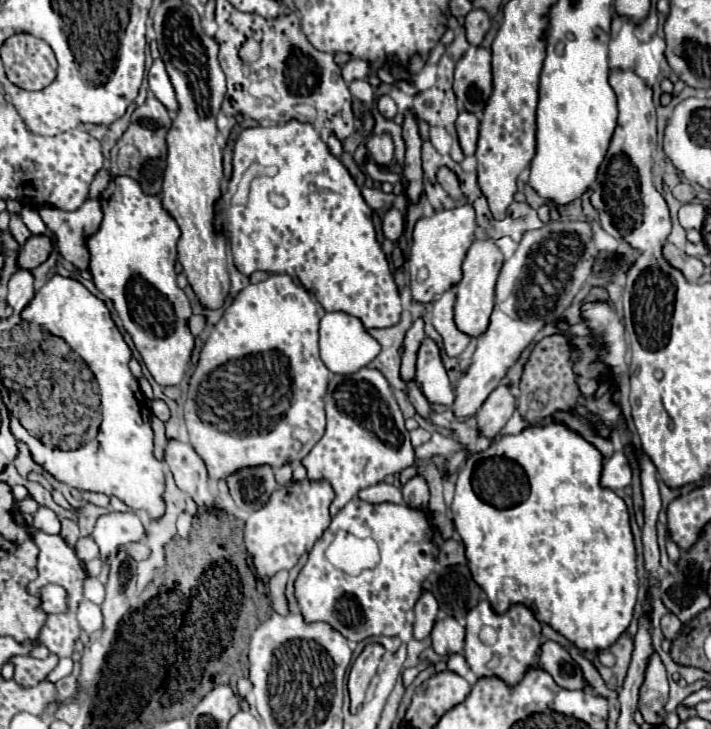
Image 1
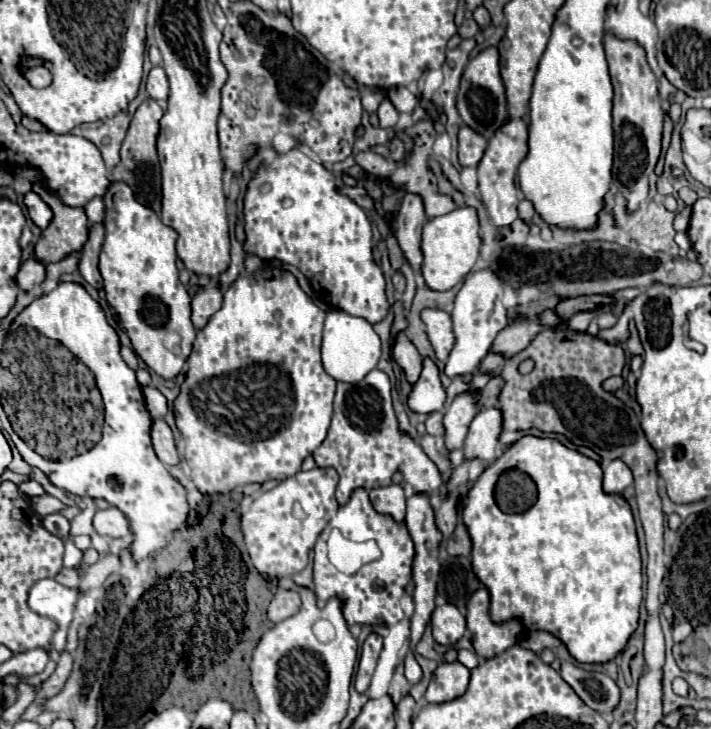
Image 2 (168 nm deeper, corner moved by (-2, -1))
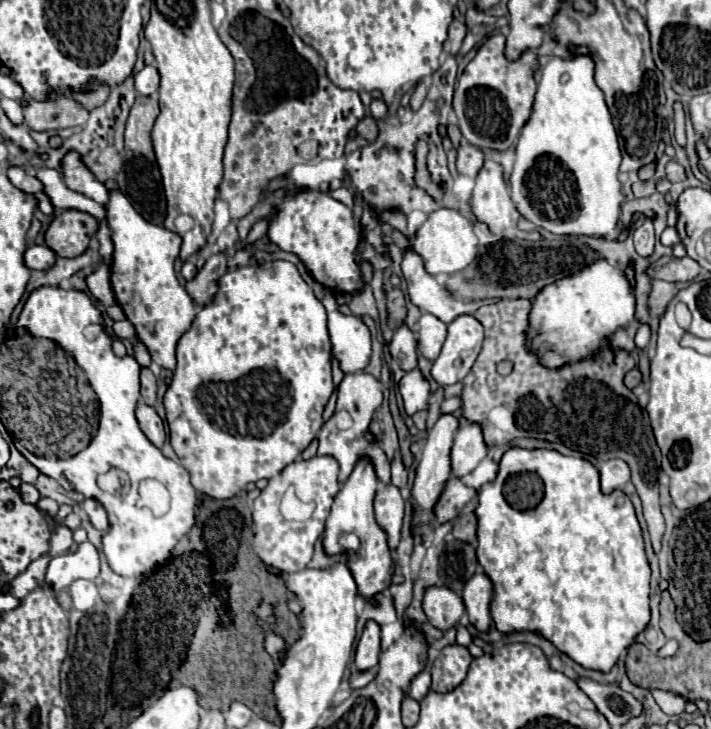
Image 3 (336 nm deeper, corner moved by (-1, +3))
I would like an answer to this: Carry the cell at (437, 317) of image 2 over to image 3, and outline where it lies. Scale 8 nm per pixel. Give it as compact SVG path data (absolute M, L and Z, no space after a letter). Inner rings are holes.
M423 314L419 318L419 344L421 344L421 352L427 360L435 360L443 348L445 336L447 336L447 324L441 322L437 316L431 314Z

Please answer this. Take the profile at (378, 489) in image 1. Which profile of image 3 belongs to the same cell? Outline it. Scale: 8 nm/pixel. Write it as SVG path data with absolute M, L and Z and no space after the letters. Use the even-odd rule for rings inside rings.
M385 484L379 486L375 494L375 520L387 532L389 546L397 548L401 538L401 524L403 524L403 498L397 486Z

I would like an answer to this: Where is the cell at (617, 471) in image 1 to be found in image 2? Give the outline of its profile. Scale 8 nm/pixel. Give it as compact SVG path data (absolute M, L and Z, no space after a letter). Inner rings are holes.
M612 460L604 468L604 492L622 494L622 490L630 484L632 484L632 472L622 460Z

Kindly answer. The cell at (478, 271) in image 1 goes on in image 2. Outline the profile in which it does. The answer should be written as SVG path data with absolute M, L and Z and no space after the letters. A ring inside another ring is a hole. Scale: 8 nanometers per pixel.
M478 270L466 278L462 290L456 296L454 310L450 314L452 324L454 324L452 330L454 330L456 342L454 342L454 348L452 348L452 352L446 360L446 368L444 368L444 374L448 378L476 372L480 360L488 354L496 334L508 324L508 316L506 316L504 304L502 304L502 296L504 296L504 284L494 272Z

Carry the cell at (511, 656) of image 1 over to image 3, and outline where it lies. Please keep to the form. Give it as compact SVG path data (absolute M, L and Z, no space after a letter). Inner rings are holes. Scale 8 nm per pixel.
M477 572L463 588L463 602L469 616L469 622L477 628L477 632L491 630L489 602L493 596L493 584L485 572Z

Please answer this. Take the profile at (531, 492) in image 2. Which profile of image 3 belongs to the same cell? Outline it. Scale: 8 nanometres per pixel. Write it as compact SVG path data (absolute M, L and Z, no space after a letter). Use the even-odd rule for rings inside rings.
M509 448L501 462L499 462L499 472L493 482L483 484L479 488L479 504L475 508L477 516L477 560L483 566L485 574L493 582L493 600L491 600L491 618L495 620L495 628L503 634L511 632L521 632L521 630L531 630L539 632L547 640L551 640L561 652L565 652L569 658L573 658L577 664L583 668L599 670L599 672L609 672L619 656L633 644L635 636L649 624L649 564L641 540L641 528L635 516L635 508L631 508L631 500L621 492L615 490L611 494L603 494L599 488L599 472L597 468L583 460L583 458L573 458L573 456L563 456L553 448Z

